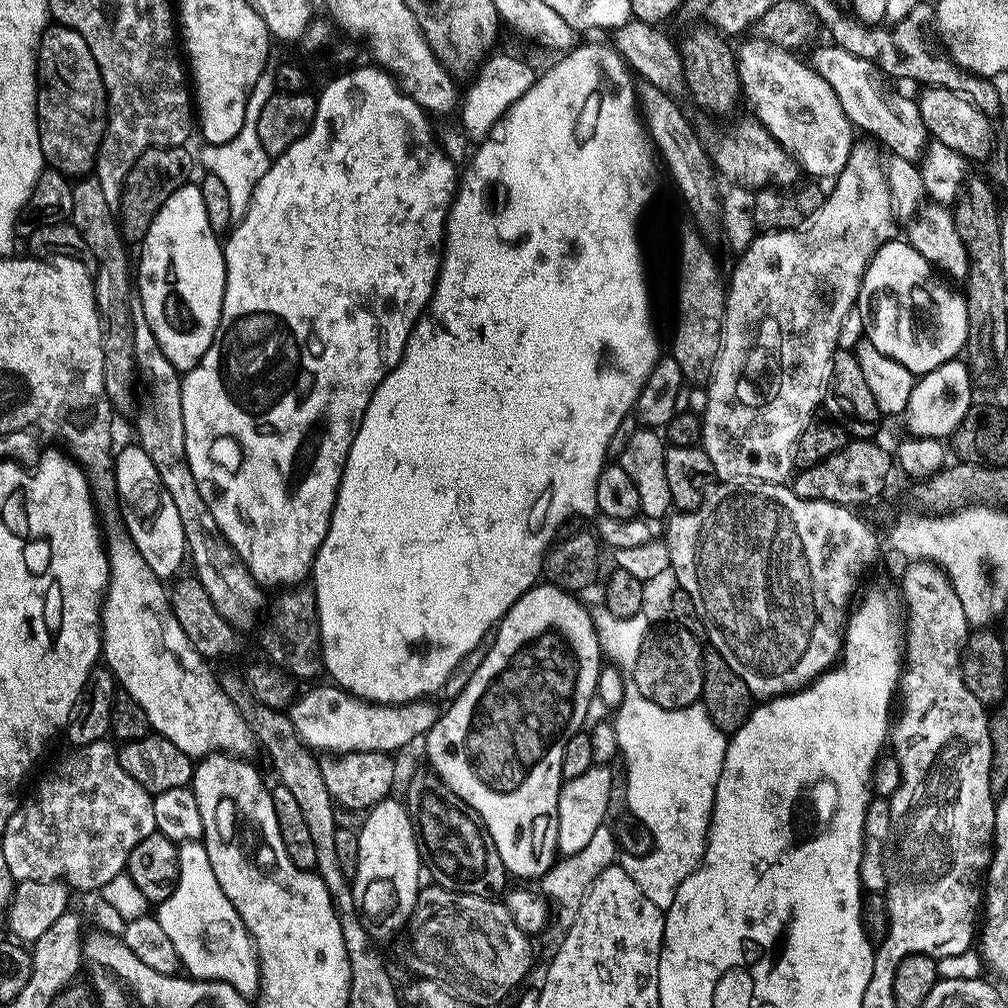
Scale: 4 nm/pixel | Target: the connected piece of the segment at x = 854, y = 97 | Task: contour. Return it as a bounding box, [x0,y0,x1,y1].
[810,44,928,161]

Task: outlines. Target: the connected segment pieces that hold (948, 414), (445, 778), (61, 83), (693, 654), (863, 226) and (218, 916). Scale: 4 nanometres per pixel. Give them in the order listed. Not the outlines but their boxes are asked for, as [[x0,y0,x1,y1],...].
[[902,358,973,441],[426,582,602,878],[36,24,106,178],[630,627,704,710],[704,154,897,484],[154,840,260,997]]

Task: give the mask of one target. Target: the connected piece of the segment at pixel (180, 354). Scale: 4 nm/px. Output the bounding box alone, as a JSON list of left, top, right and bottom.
[134,183,226,374]

